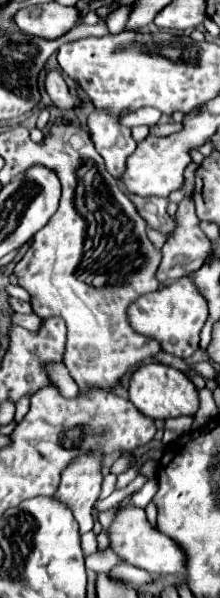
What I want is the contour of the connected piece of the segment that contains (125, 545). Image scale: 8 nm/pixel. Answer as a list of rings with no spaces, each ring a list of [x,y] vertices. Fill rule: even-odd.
[[[128,505],[122,511],[118,511],[108,533],[110,533],[110,545],[118,553],[118,557],[134,567],[140,567],[156,575],[176,575],[186,571],[186,553],[182,551],[182,547],[168,535],[160,533],[158,527],[152,527],[146,519],[144,509]]]

